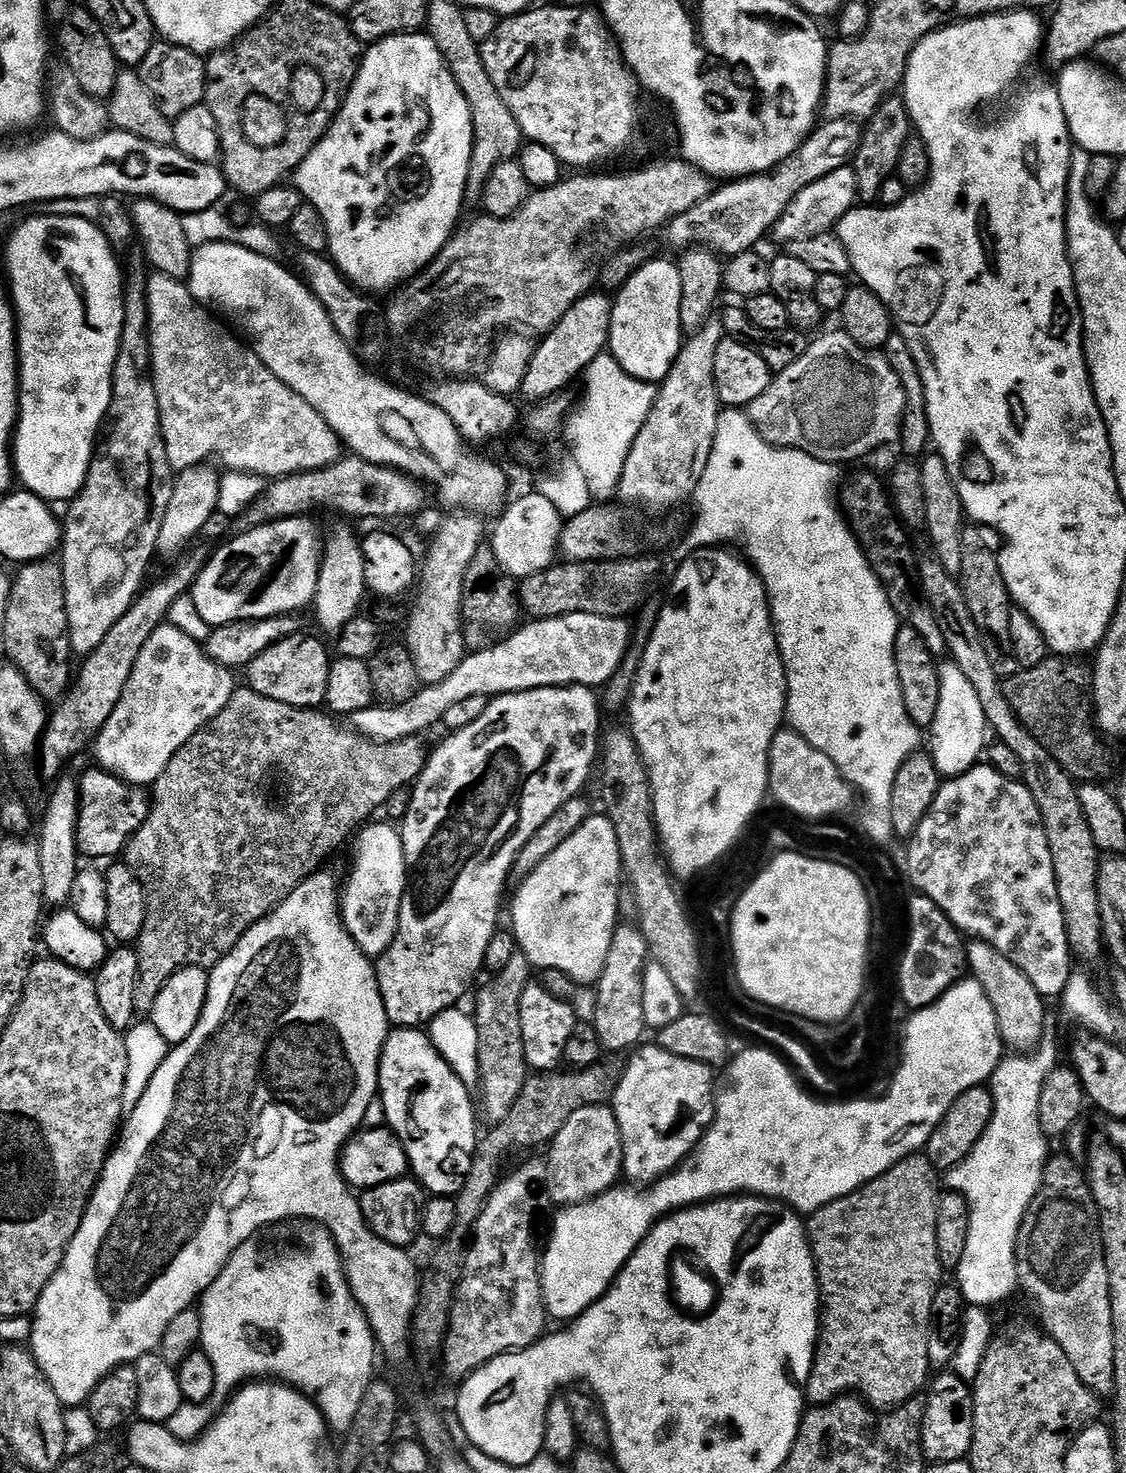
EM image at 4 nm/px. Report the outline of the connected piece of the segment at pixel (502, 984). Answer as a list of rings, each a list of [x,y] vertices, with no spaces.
[[[516,950],[502,971],[476,996],[474,1019],[478,1030],[478,1066],[480,1067],[480,1100],[484,1103],[484,1116],[492,1126],[503,1122],[515,1100],[522,1094],[530,1069],[524,1057],[520,999],[533,979],[534,969],[524,953]]]

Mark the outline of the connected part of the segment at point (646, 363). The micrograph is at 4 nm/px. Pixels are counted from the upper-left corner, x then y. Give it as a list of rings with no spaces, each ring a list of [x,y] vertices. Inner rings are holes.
[[[652,260],[648,263],[647,262],[648,261],[641,263],[640,266],[638,266],[638,268],[629,275],[628,279],[619,287],[619,290],[621,289],[620,292],[617,296],[616,294],[614,296],[611,310],[610,333],[608,335],[608,350],[609,353],[617,360],[625,373],[634,377],[634,379],[658,384],[661,383],[669,374],[669,371],[678,357],[684,343],[684,327],[681,322],[681,304],[683,300],[683,288],[686,285],[686,282],[684,275],[680,271],[679,265],[675,261],[673,263],[668,260]]]

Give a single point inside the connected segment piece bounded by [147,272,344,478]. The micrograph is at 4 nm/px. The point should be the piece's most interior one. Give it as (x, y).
(217, 398)

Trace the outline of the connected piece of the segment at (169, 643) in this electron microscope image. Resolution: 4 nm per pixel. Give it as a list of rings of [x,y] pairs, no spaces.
[[[163,623],[153,630],[146,644],[141,647],[109,720],[96,735],[96,764],[104,772],[119,777],[129,785],[155,785],[166,766],[170,766],[174,754],[178,754],[178,750],[182,750],[182,746],[186,746],[186,742],[190,742],[190,738],[194,738],[194,734],[205,728],[230,702],[238,687],[238,681],[232,676],[235,675],[229,669],[223,668],[217,660],[212,660],[208,656],[203,643],[197,643],[194,638],[188,637],[172,623]]]

